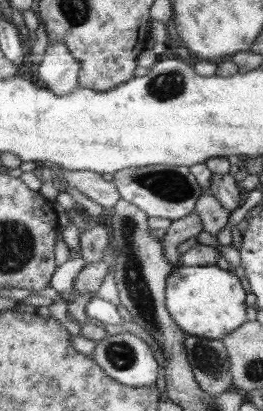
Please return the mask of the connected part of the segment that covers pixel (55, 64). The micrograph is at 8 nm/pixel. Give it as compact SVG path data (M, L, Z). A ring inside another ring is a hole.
M62 40L49 41L45 56L36 70L40 84L57 95L66 95L79 86L80 64Z

